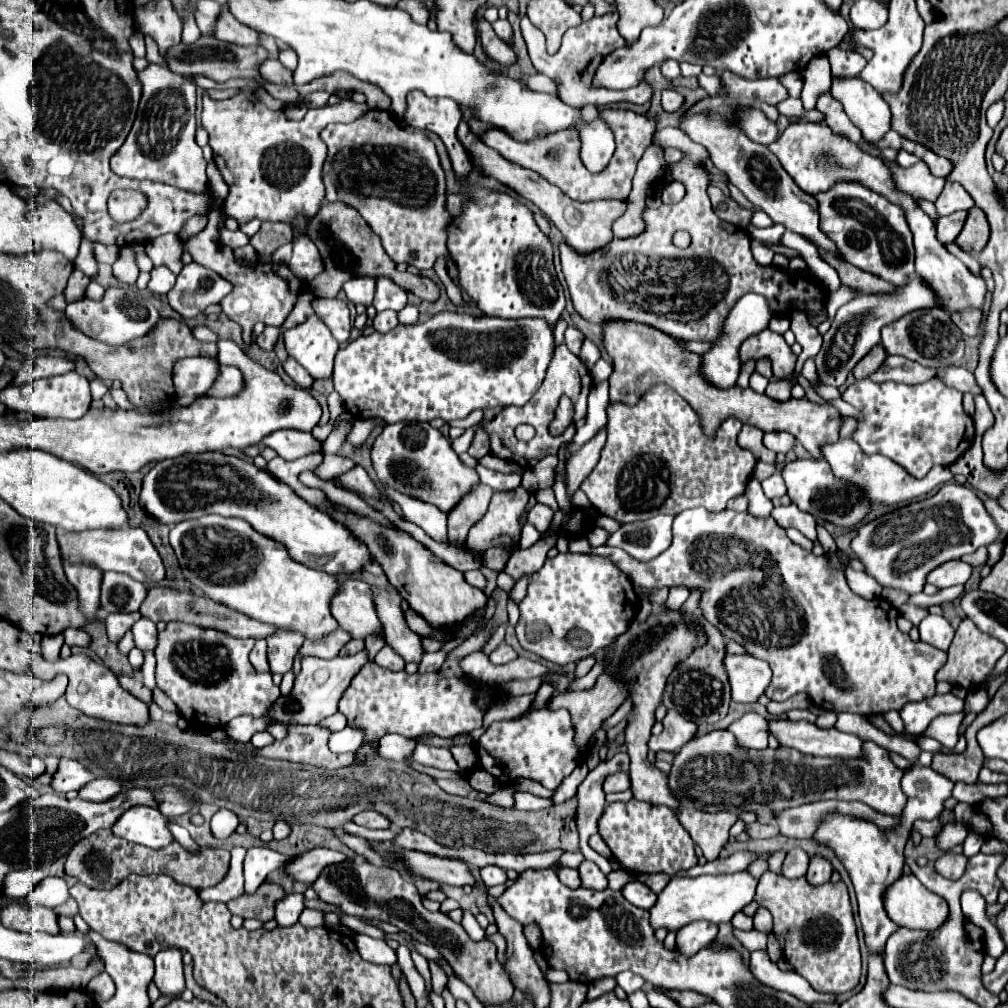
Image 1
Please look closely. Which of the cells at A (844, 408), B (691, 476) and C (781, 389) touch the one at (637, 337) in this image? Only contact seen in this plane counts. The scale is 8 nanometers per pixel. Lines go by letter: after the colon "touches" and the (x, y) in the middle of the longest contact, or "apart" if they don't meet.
A: touches (835, 408)
B: touches (689, 406)
C: touches (775, 399)

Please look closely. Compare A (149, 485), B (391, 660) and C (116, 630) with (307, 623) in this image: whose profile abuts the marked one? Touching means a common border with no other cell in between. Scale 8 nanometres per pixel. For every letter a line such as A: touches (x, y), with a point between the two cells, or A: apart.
A: touches (265, 536)
B: apart
C: apart

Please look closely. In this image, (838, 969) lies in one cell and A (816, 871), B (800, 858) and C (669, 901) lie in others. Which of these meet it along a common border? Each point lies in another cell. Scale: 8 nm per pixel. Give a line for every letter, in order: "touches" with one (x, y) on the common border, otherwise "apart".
A: touches (815, 885)
B: touches (793, 877)
C: touches (755, 889)

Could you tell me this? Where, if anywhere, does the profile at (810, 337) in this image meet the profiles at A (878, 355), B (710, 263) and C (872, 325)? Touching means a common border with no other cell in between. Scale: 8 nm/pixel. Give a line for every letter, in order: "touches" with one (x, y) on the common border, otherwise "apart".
A: apart
B: touches (800, 311)
C: touches (820, 348)

